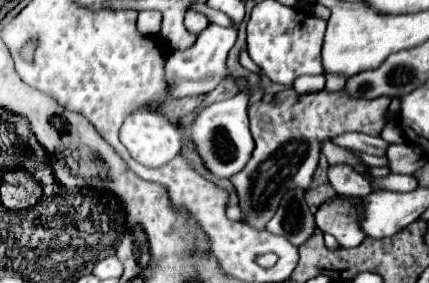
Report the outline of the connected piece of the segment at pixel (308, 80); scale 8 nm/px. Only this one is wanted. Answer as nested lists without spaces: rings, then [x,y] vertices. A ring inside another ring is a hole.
[[[300,76],[294,82],[294,90],[298,90],[298,94],[318,92],[322,88],[324,88],[324,76]]]

